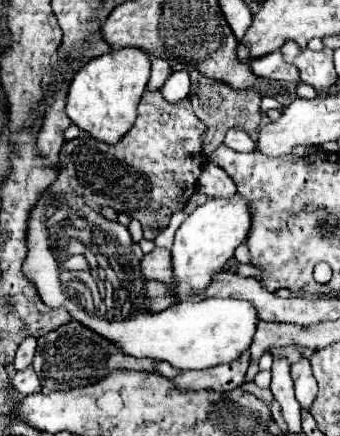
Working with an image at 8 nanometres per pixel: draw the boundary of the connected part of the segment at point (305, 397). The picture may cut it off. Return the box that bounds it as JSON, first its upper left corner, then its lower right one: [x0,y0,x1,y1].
[292,359,318,409]

